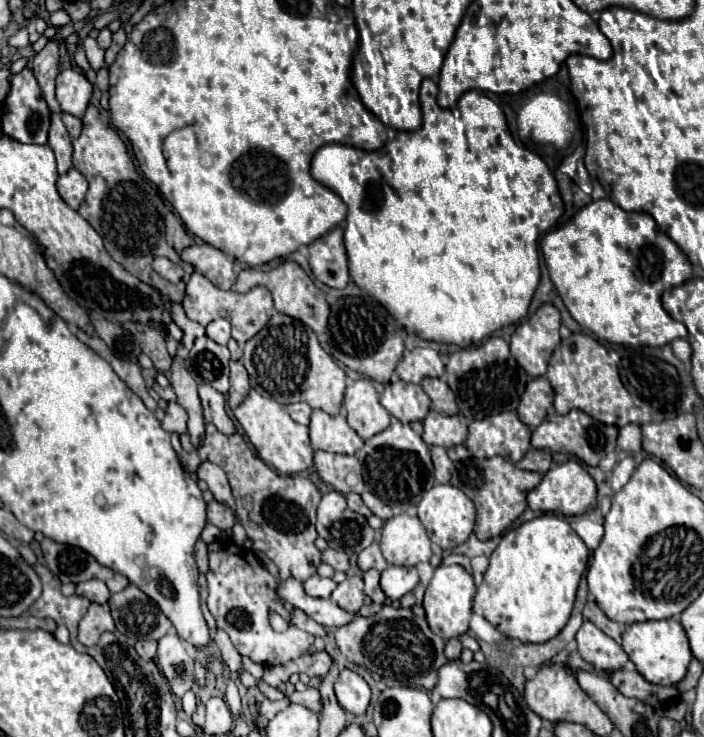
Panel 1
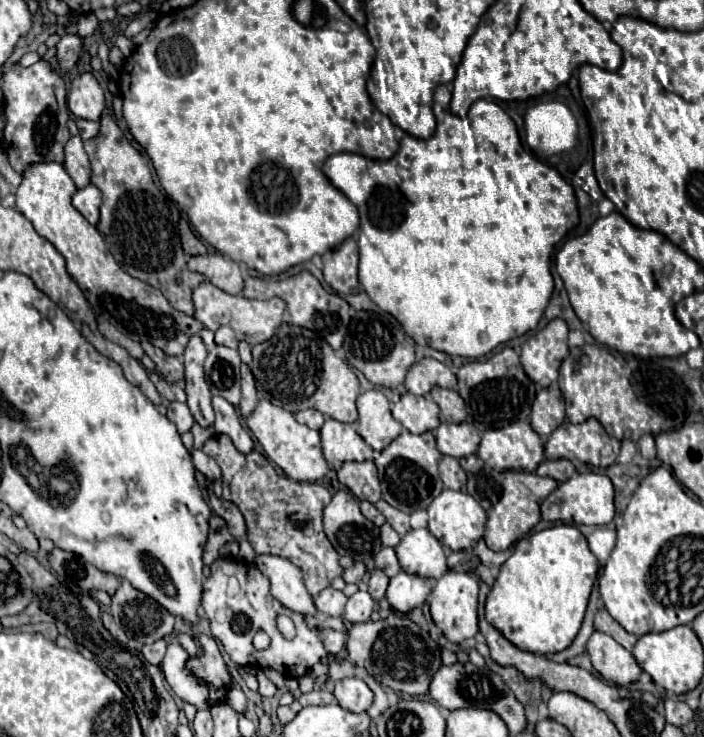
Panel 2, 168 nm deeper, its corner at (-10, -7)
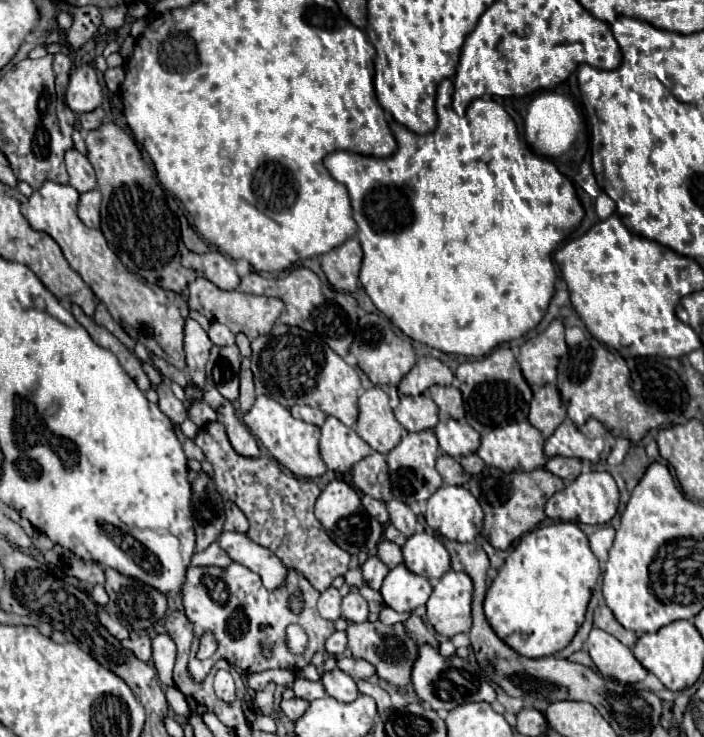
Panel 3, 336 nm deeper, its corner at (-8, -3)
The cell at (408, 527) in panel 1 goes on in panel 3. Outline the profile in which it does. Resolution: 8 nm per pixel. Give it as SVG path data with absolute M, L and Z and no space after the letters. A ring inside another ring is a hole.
M417 530L413 536L407 538L403 544L403 564L425 578L441 578L449 566L449 554L443 542L427 534L425 530Z

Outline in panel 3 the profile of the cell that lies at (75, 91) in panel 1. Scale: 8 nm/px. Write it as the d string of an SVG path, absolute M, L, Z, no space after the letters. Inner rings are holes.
M83 64L71 72L65 100L67 100L67 106L77 114L93 112L95 108L101 106L103 90L93 66Z

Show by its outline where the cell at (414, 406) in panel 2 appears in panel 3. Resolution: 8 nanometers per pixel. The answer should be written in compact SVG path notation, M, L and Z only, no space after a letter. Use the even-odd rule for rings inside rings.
M403 396L393 410L399 424L409 432L421 432L437 424L437 404L429 396Z

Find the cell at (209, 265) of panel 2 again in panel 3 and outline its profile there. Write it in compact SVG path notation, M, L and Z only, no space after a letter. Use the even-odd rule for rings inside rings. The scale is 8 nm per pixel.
M217 250L207 254L183 254L183 266L193 268L199 276L205 276L221 290L235 290L239 286L239 276L235 272L235 264L231 258L223 256Z

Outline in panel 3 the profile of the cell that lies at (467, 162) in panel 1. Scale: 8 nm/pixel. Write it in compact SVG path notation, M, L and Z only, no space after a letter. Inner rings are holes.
M443 80L437 88L437 100L435 100L439 120L437 120L437 128L431 134L423 134L423 136L413 134L409 128L405 128L399 122L389 118L389 122L393 122L395 140L397 140L397 152L395 154L391 154L389 158L375 158L339 150L339 152L331 152L325 156L325 168L331 172L331 176L337 182L345 184L345 188L349 190L353 216L355 216L355 222L359 226L357 234L359 234L361 248L363 248L363 266L359 272L359 280L361 280L365 292L369 294L369 298L373 300L373 304L387 318L391 318L393 324L397 328L401 328L401 332L407 334L409 338L413 338L421 344L427 344L431 348L437 348L441 352L447 352L447 354L461 354L461 356L479 358L479 356L489 354L495 346L499 346L503 342L521 338L525 332L529 332L531 328L535 328L541 322L545 308L549 306L549 300L555 292L553 252L565 240L565 236L581 224L583 206L577 200L573 184L555 168L555 164L549 162L547 158L534 154L529 150L527 144L523 144L519 140L517 126L515 126L513 118L495 100L490 97L477 98L475 102L469 104L465 115L460 117L451 108L451 96L453 96L453 82Z

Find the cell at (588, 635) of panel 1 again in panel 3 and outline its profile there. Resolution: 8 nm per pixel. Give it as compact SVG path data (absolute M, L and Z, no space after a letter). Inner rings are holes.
M593 628L587 638L587 652L603 676L619 680L623 684L643 682L649 674L633 656L633 652L623 646L615 636L605 630Z

